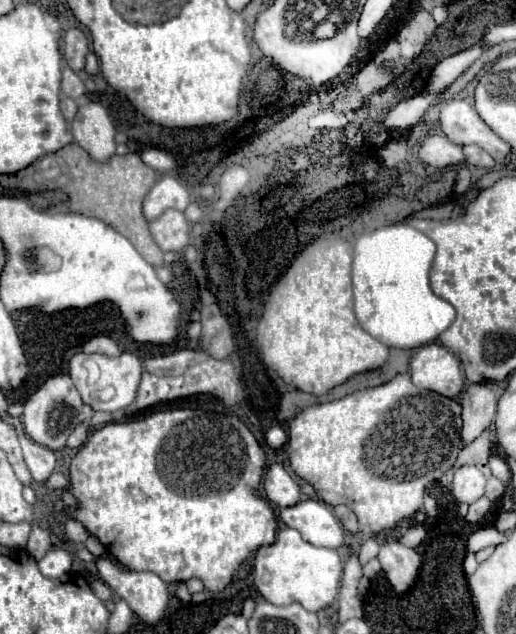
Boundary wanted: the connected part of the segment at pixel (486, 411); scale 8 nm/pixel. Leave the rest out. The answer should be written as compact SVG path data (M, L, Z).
M486 383L468 385L462 393L462 439L464 443L474 441L486 427L492 425L496 417L494 407L494 391Z

